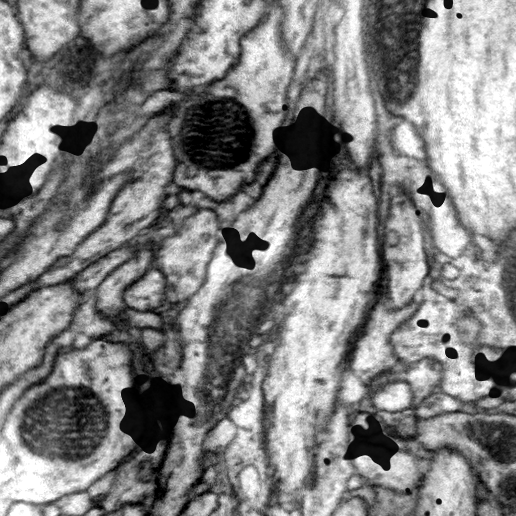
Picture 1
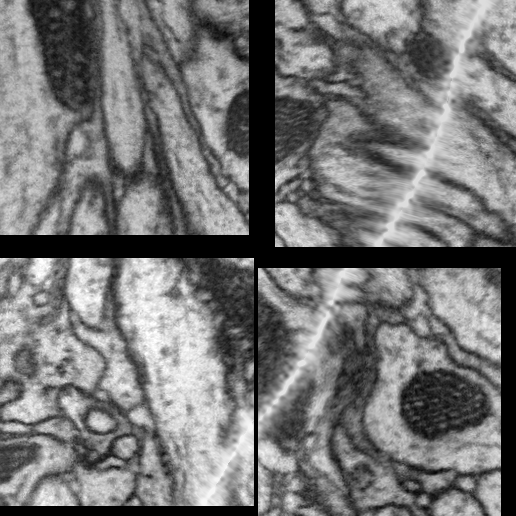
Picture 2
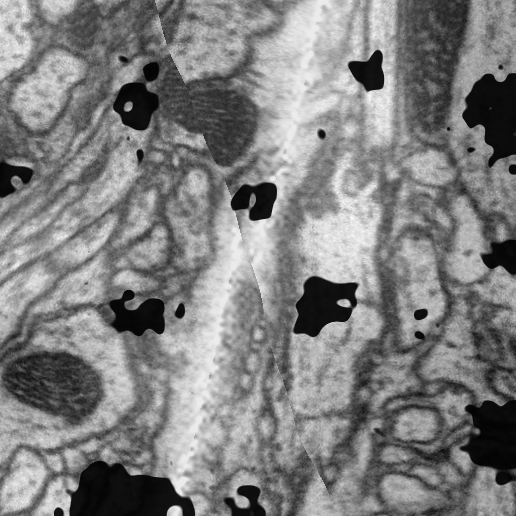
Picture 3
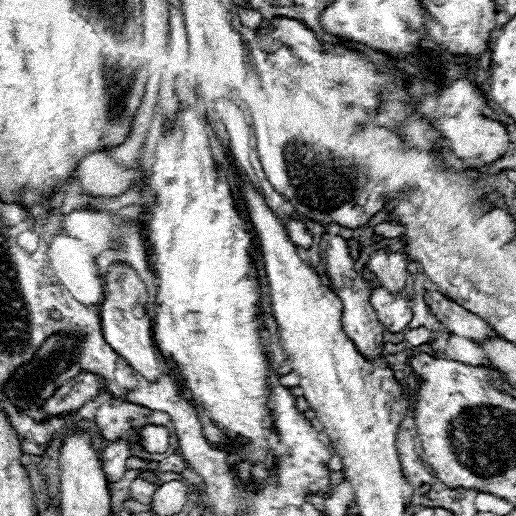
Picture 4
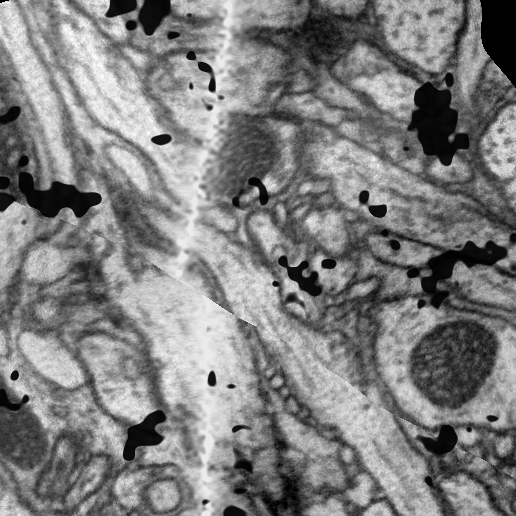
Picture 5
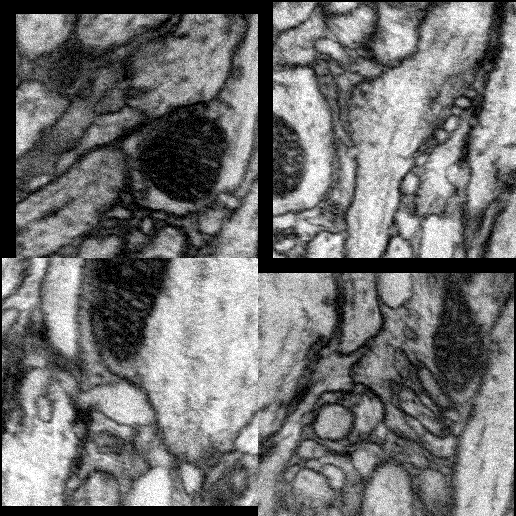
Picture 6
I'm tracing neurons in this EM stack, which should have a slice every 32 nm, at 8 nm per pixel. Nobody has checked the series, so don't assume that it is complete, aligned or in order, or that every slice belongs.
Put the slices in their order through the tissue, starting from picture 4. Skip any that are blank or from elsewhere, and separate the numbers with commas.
4, 5, 6, 3, 1, 2

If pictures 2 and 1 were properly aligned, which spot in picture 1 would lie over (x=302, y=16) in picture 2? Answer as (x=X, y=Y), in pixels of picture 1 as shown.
(x=206, y=18)

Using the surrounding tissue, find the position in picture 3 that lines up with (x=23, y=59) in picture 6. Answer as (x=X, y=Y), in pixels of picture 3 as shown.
(x=47, y=23)

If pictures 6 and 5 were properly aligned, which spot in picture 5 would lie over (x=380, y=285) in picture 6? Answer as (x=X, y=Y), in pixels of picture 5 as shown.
(x=76, y=364)

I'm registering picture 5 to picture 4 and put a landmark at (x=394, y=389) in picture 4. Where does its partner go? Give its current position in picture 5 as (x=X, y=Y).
(x=349, y=349)

